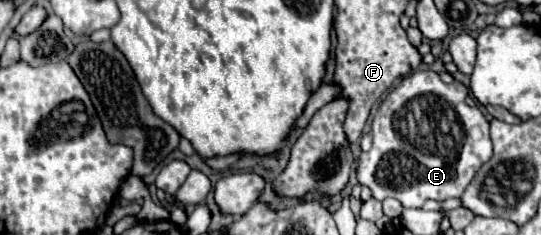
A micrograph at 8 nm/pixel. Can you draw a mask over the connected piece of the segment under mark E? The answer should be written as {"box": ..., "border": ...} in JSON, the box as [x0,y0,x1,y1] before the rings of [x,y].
{"box":[358,71,492,209],"border":[[[418,71],[406,77],[380,105],[372,121],[372,139],[374,145],[368,153],[360,155],[358,181],[360,185],[370,187],[372,195],[378,201],[386,197],[398,199],[406,209],[418,209],[424,201],[444,201],[450,197],[462,197],[466,187],[472,183],[476,171],[490,161],[492,143],[488,135],[488,119],[478,107],[466,105],[468,89],[454,81],[446,85],[434,71]]]}

